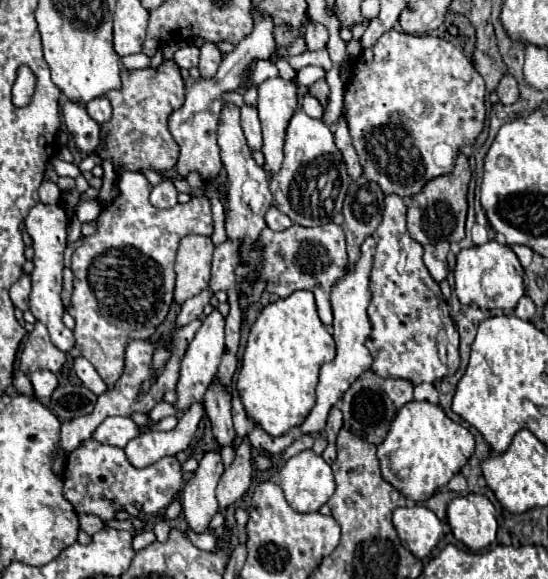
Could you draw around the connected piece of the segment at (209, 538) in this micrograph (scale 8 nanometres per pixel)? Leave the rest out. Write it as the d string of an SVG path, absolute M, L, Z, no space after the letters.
M188 529L184 535L200 549L206 549L206 551L214 551L216 549L216 537L212 533L196 533L196 531Z

